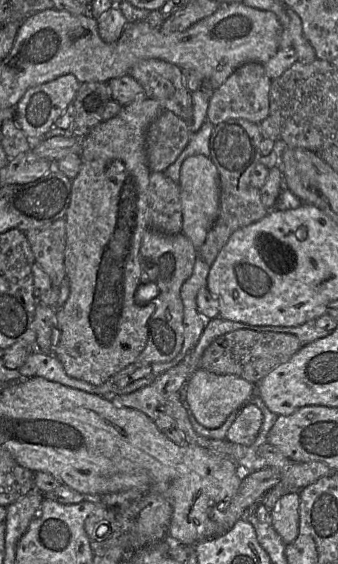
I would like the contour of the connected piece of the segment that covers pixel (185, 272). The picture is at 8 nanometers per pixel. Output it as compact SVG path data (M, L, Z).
M147 228L142 237L139 258L143 275L147 277L149 282L156 284L159 289L157 297L152 299L156 307L148 320L147 341L144 349L133 362L114 373L109 381L130 375L145 365L168 362L180 352L183 344L184 305L181 299L181 287L192 273L197 250L182 232L176 235L167 235Z

